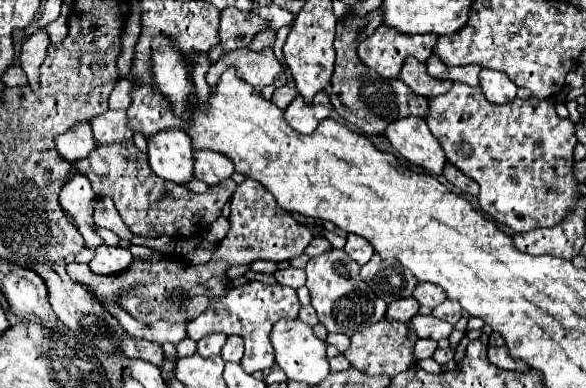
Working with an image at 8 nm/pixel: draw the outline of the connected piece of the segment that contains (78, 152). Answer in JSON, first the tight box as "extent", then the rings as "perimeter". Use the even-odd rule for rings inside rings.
{"extent":[55,123,97,163],"perimeter":[[[77,123],[67,133],[59,135],[55,139],[55,145],[63,159],[67,159],[69,163],[75,163],[75,161],[87,157],[87,153],[91,153],[97,147],[97,141],[91,133],[89,123]]]}

